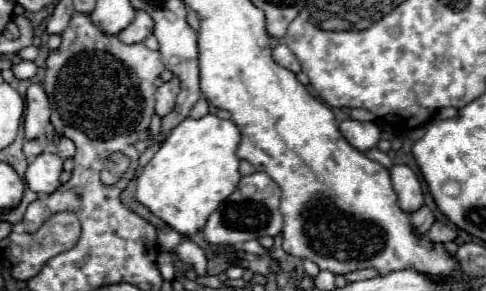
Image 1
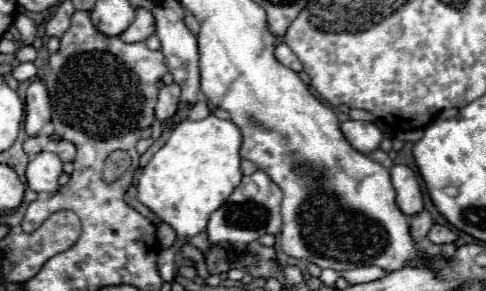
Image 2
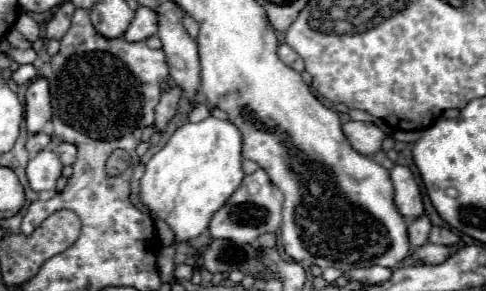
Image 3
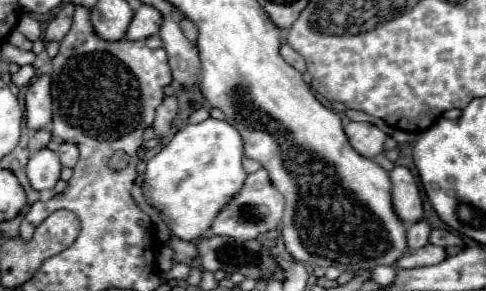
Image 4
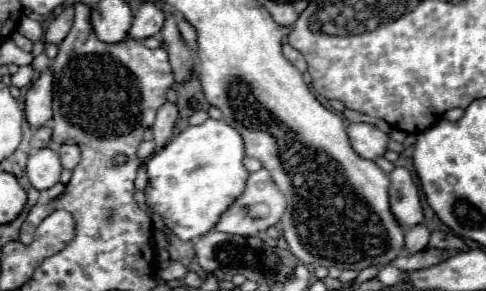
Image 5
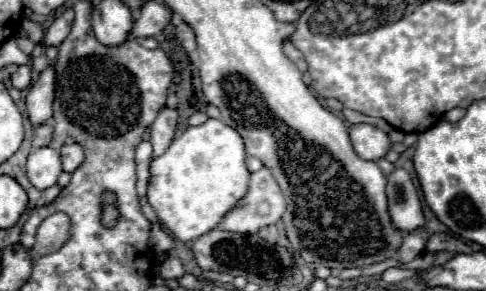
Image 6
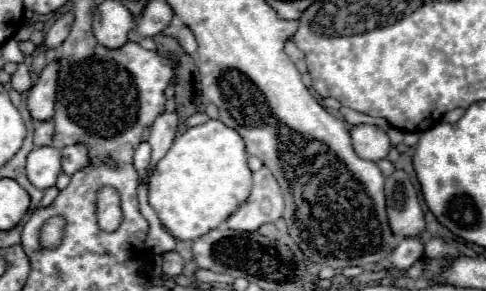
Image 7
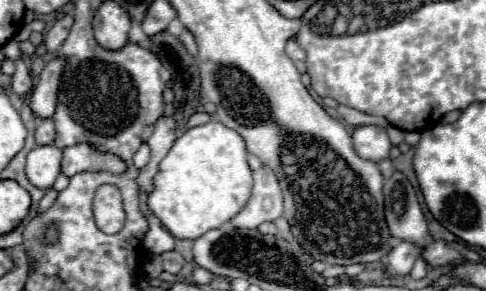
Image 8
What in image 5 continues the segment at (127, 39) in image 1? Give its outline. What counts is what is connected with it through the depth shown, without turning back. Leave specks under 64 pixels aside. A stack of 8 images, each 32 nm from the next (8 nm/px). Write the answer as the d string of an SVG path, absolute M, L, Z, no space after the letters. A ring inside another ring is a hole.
M144 2L140 6L140 10L136 12L136 18L132 22L132 28L130 28L128 36L136 38L136 40L156 36L164 28L164 22L166 22L164 10L154 2Z

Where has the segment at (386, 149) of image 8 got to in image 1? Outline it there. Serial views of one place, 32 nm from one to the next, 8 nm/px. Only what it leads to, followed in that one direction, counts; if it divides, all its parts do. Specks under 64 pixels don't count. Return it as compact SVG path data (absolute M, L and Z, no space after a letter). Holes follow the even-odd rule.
M344 120L340 124L340 132L360 152L376 148L382 134L374 122L358 122L358 120Z

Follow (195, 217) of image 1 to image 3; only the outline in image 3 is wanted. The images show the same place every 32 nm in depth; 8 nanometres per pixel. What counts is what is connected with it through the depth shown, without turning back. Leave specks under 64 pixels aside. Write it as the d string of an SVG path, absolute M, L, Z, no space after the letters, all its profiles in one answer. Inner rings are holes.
M208 116L202 122L186 122L168 144L146 164L140 180L140 198L174 232L178 242L188 242L208 230L212 216L228 202L244 180L242 136L228 120Z

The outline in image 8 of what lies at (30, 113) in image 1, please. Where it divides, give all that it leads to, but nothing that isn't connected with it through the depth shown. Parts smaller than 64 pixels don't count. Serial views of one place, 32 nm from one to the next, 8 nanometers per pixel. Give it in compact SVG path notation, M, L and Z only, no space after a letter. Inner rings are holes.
M56 56L52 62L46 64L46 68L40 74L38 84L32 90L30 108L38 118L50 118L58 104L58 88L64 72L64 56Z

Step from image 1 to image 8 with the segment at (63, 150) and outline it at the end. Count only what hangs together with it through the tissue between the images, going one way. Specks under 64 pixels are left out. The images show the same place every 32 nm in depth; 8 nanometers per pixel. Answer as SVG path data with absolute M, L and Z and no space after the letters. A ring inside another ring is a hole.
M76 144L64 148L62 158L62 174L72 178L80 172L110 172L110 174L124 174L126 162L110 152L102 152L90 144Z

